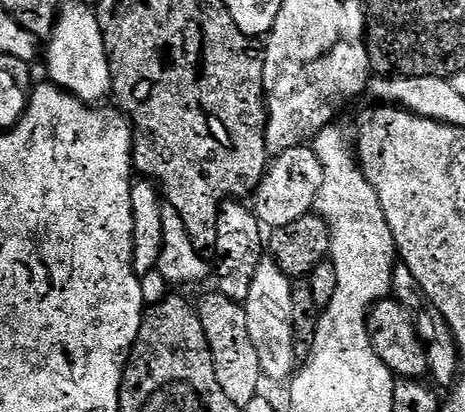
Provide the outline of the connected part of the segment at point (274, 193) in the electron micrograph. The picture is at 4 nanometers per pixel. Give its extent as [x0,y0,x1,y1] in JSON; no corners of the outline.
[255,146,324,229]

